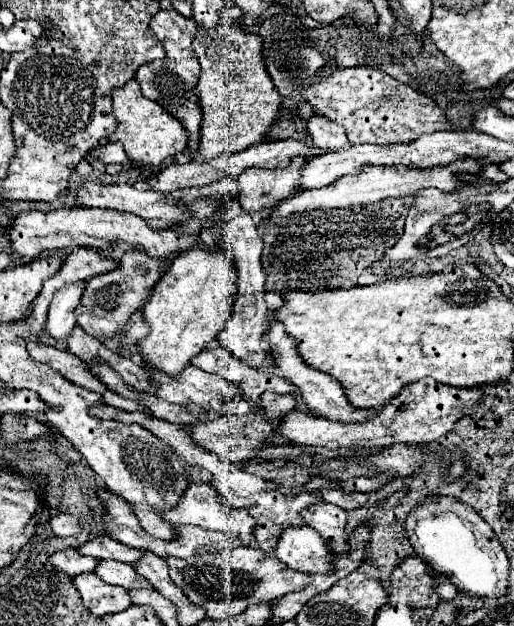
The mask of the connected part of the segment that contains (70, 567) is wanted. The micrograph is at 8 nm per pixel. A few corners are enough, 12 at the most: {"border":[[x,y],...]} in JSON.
{"border":[[75,548],[53,554],[57,570],[71,576],[91,572],[99,558],[83,556]]}

